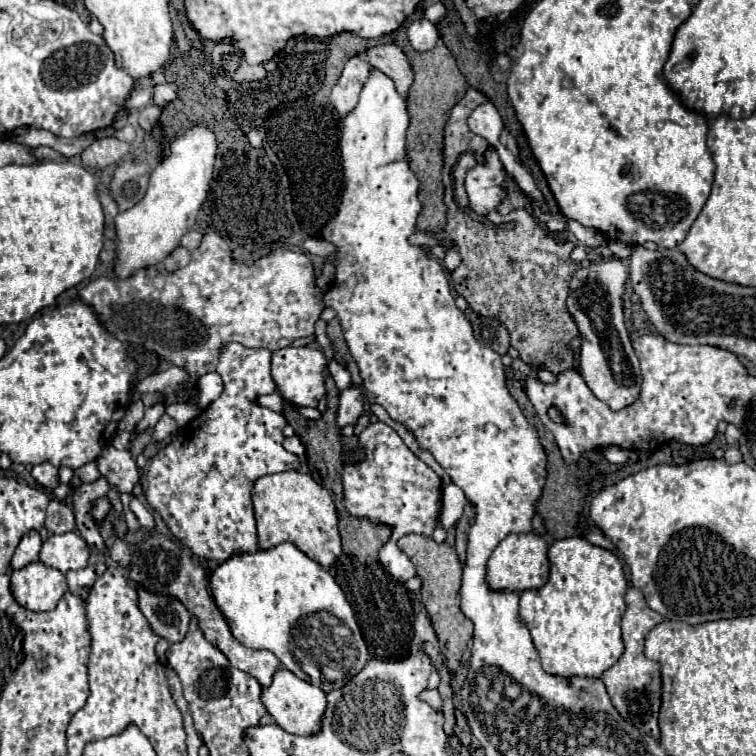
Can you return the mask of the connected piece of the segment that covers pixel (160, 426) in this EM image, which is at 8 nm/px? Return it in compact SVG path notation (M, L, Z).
M163 414L159 418L159 422L156 423L155 428L153 428L153 441L160 442L165 440L167 436L171 436L173 432L177 432L177 422L173 418L169 418L167 414Z

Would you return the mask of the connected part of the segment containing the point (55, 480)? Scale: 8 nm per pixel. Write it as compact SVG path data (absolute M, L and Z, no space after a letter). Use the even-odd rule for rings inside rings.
M43 462L43 464L37 464L33 466L31 470L33 478L41 484L41 486L47 486L47 488L57 488L59 486L59 474L57 474L57 468L49 462Z

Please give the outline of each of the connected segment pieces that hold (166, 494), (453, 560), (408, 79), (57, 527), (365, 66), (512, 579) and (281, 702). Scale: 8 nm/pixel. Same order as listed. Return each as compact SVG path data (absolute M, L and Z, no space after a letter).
M231 342L219 358L217 372L225 380L223 394L213 400L197 418L183 426L181 432L173 436L171 444L159 450L151 460L147 470L145 498L149 506L161 514L173 536L189 546L195 556L225 562L235 554L253 554L259 550L251 504L251 490L255 480L265 474L297 470L299 460L281 446L285 426L283 414L261 408L256 401L258 396L271 394L276 389L271 376L271 350L245 348L243 344Z
M449 530L449 536L445 542L435 542L431 536L423 536L423 534L407 534L403 536L397 546L411 556L411 562L417 568L419 578L423 580L423 588L421 588L421 596L423 596L423 604L431 616L435 634L441 642L441 650L447 652L447 666L451 672L457 670L461 654L467 646L467 642L473 636L473 622L467 620L467 616L463 616L461 608L459 608L459 588L461 588L461 562L457 558L455 546L453 546L453 536L455 532Z
M385 44L369 48L367 52L369 52L369 62L381 72L387 72L387 76L391 76L391 80L395 82L397 92L407 100L407 92L411 90L413 84L413 68L403 50L395 44Z
M51 500L49 508L47 508L47 518L45 518L45 528L51 534L63 534L67 530L75 530L75 518L73 518L73 510L59 502L59 500Z
M353 56L345 64L343 74L331 92L331 102L333 102L335 110L339 112L339 116L347 116L347 112L351 112L351 108L355 108L355 104L359 100L359 92L363 90L363 84L367 82L369 74L371 74L371 64L359 60L357 56Z
M511 534L507 536L491 554L487 562L487 584L493 590L513 590L523 592L529 588L541 588L549 580L549 560L547 560L547 540L539 534Z
M279 668L279 672L275 672L271 686L263 688L263 696L261 696L267 712L275 718L275 722L287 730L289 734L315 734L319 730L319 722L323 718L327 700L325 700L325 692L305 680L299 680L293 672L287 672L285 668Z

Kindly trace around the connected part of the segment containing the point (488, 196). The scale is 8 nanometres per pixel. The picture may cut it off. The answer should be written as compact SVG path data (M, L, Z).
M495 150L485 152L485 158L487 158L487 164L477 164L473 170L467 172L467 178L465 178L465 188L469 194L471 208L483 216L495 210L495 206L505 196L505 192L501 190L501 184L507 178L505 168Z

